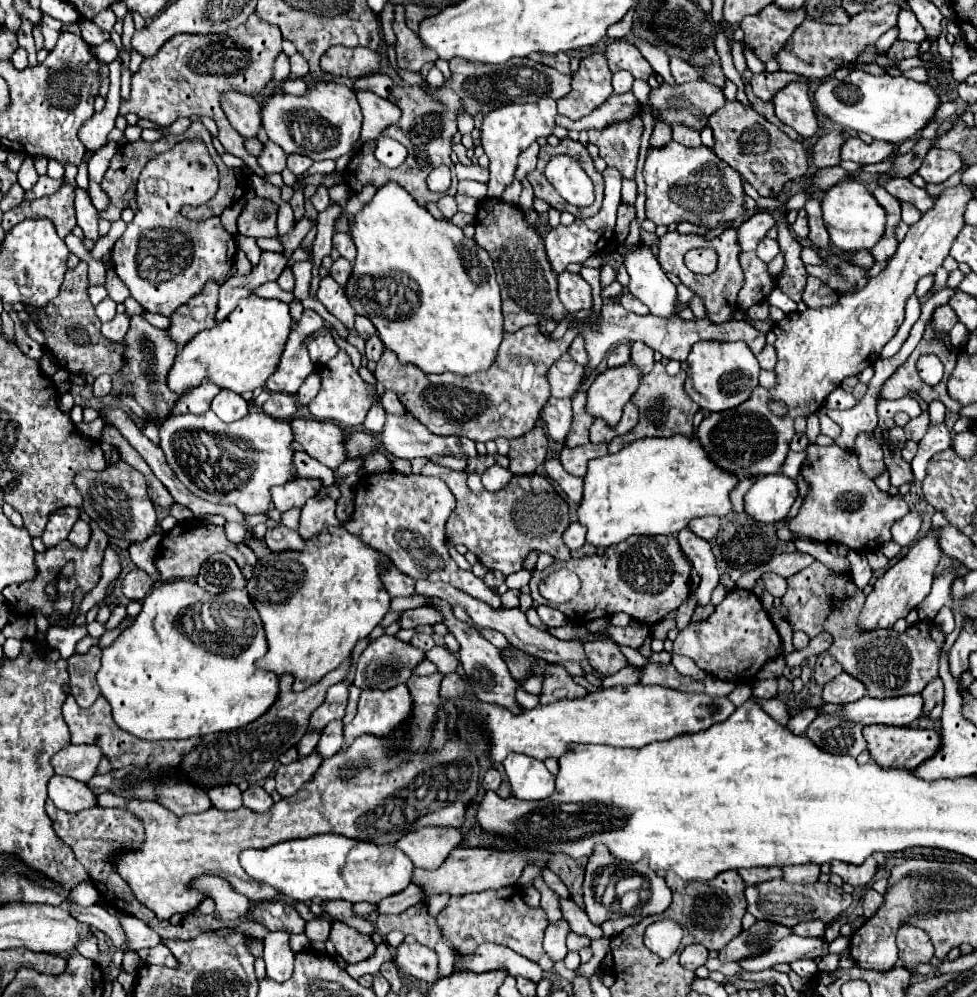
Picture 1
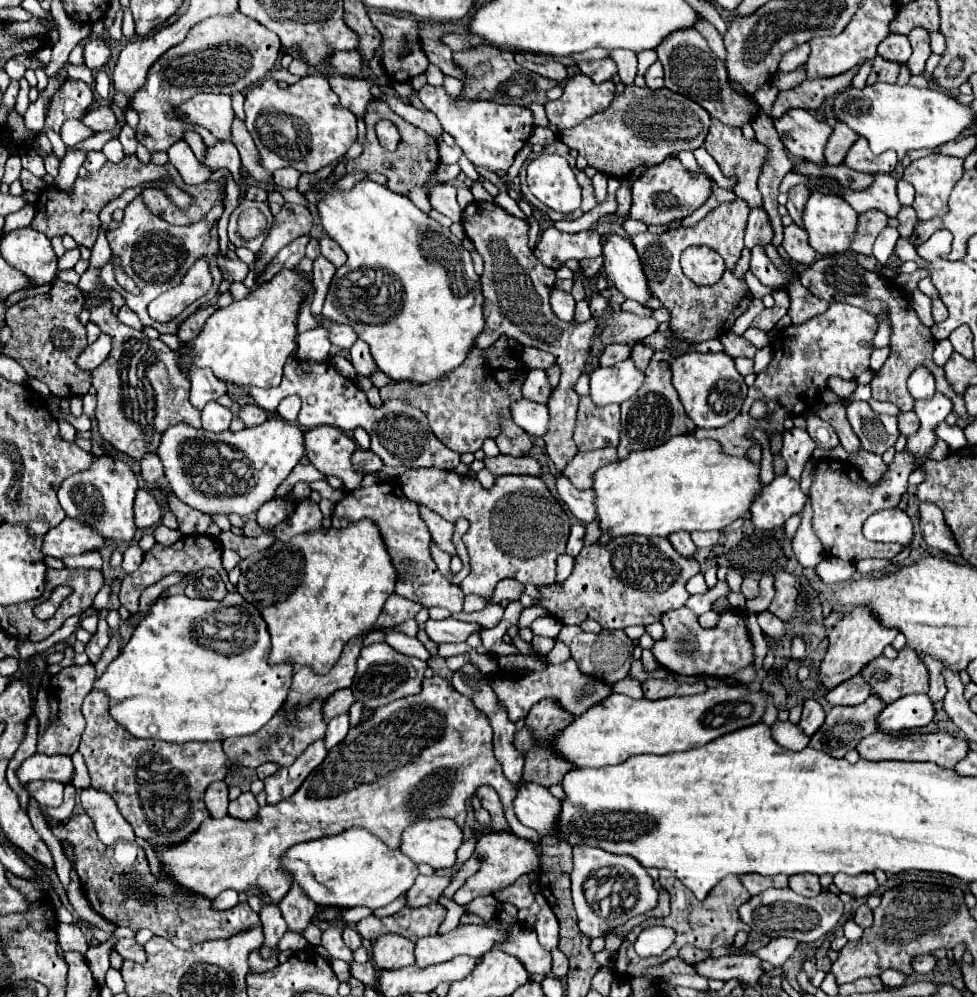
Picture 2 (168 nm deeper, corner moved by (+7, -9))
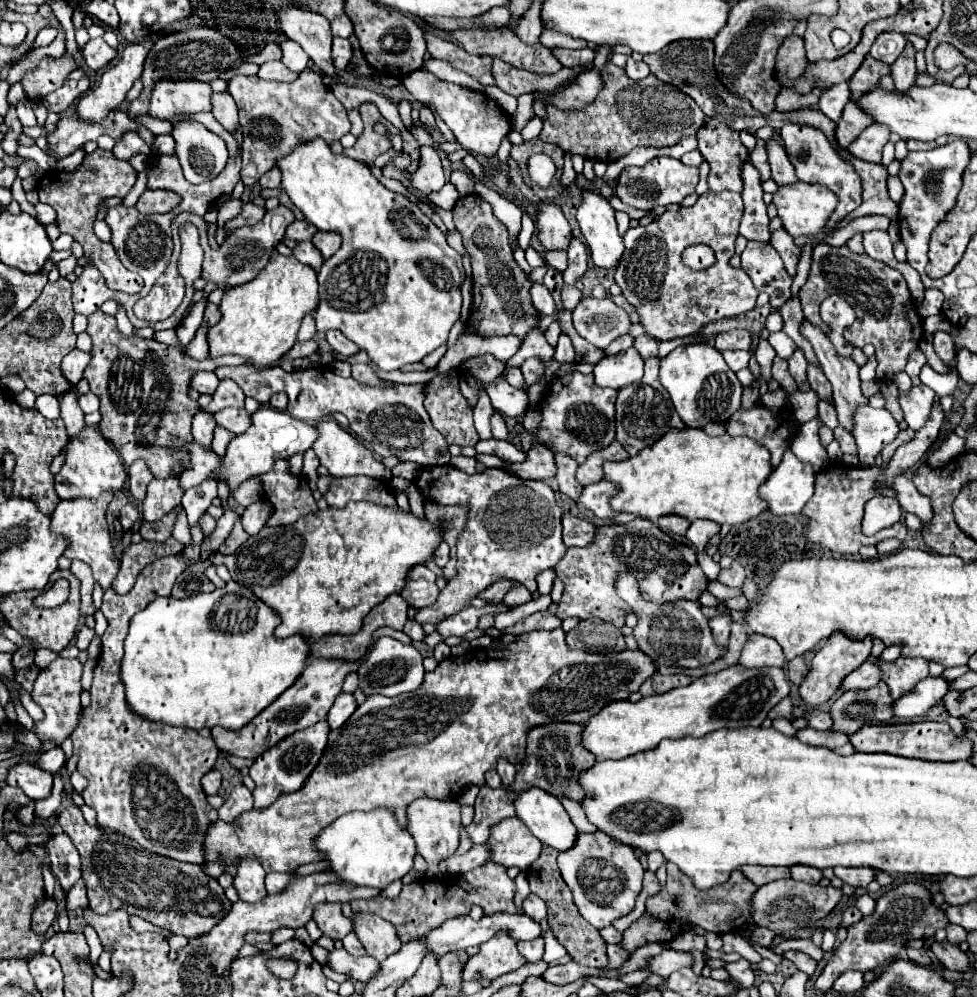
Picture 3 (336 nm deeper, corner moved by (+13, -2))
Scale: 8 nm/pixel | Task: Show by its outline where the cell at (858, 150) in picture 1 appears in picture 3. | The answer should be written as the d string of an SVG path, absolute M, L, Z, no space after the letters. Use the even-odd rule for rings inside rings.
M871 124L867 130L859 134L859 138L851 142L847 150L865 162L881 164L881 150L887 142L889 142L889 128L881 124Z

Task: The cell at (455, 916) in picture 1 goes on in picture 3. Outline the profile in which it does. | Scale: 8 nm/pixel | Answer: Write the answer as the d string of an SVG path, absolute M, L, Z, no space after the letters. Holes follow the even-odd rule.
M535 938L531 942L517 942L517 948L527 958L527 962L539 962L543 958L543 938Z

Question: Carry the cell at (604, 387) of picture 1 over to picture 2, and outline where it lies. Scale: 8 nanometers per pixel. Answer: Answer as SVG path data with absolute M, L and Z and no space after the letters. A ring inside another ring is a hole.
M627 359L613 367L599 367L591 373L591 401L597 407L605 407L609 403L621 405L641 387L645 375L635 369L633 361Z

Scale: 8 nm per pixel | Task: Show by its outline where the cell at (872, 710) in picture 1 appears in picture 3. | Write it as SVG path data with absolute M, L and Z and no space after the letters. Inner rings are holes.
M927 676L921 680L913 692L905 694L905 698L899 698L895 702L895 716L897 718L919 718L923 716L935 702L939 702L949 692L951 682L941 676Z

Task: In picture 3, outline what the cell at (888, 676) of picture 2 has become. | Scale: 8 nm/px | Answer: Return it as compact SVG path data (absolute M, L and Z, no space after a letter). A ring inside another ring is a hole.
M901 656L895 662L881 662L883 682L887 682L893 700L909 694L917 682L929 676L927 660L923 658L905 658Z

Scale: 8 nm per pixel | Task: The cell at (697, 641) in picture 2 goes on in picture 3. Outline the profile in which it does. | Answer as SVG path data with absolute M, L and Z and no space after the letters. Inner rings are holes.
M631 572L617 574L615 588L617 588L617 594L627 602L629 610L633 610L633 614L637 616L637 626L633 628L635 642L659 666L663 664L663 666L697 668L703 664L711 664L725 654L725 650L721 650L713 642L711 630L707 626L707 618L703 616L699 602L679 600L673 606L671 606L671 602L665 602L665 604L651 602L639 592L639 584Z

